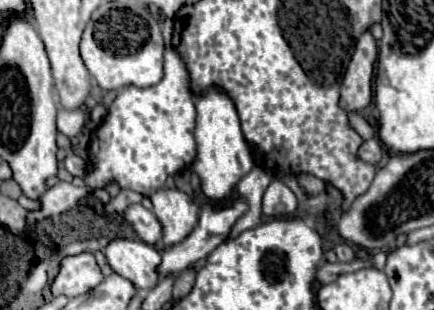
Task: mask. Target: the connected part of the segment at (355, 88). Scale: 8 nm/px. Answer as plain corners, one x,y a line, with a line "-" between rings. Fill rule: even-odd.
370,31
362,33
362,37
356,41
354,55
342,81
342,99
346,101
346,111
364,109
370,103
376,55
378,55
376,39
372,37

